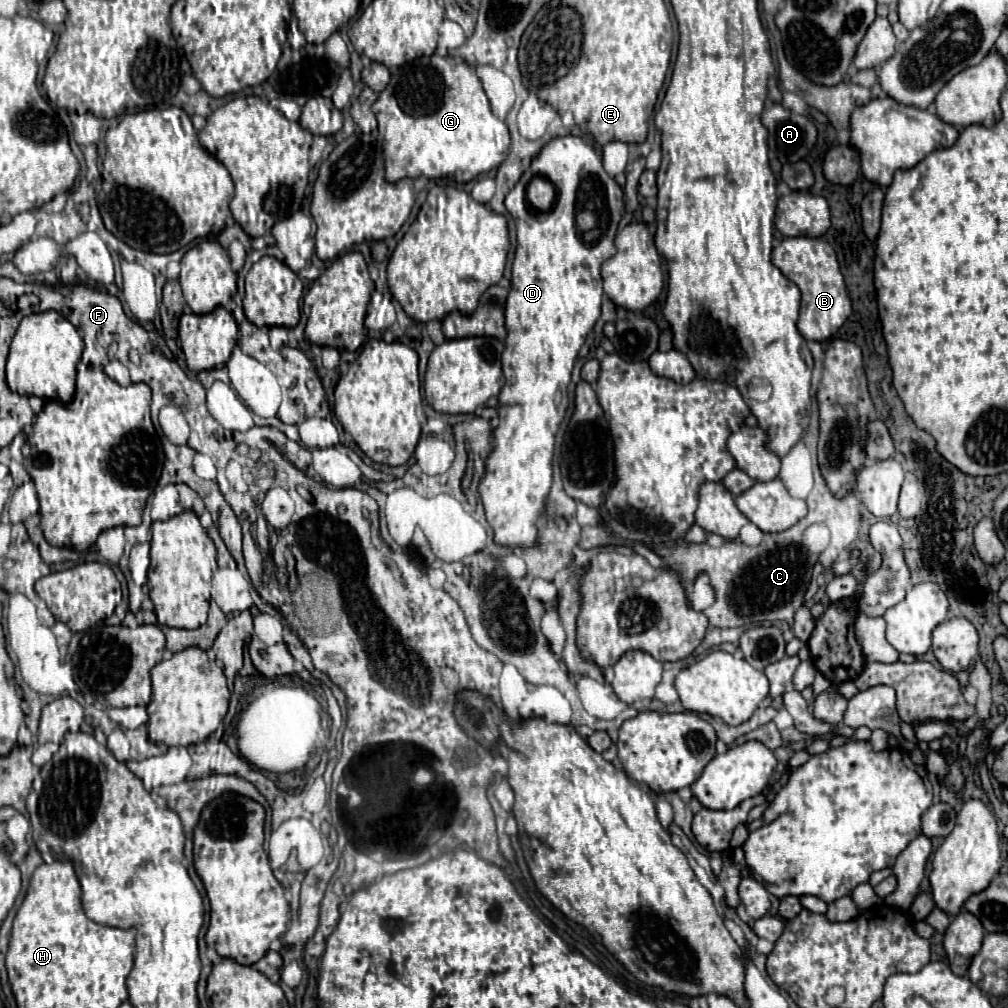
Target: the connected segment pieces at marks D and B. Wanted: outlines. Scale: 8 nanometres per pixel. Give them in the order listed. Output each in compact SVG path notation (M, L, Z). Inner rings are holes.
M567 134L555 136L543 146L515 188L505 196L505 206L517 226L511 292L505 306L507 340L501 356L505 386L499 392L499 426L493 432L495 450L487 460L487 474L479 484L479 494L485 506L487 522L495 530L495 542L509 546L531 546L535 544L537 524L551 488L553 440L567 410L567 384L571 380L571 370L579 348L601 314L603 280L599 268L615 254L613 238L621 220L623 188L605 172L601 158L583 142L581 136ZM535 176L543 176L555 186L557 198L549 214L531 210L525 198L525 188Z
M805 236L783 238L783 242L773 248L771 262L801 290L801 312L797 320L797 330L801 336L815 342L825 342L835 336L851 316L851 300L843 282L843 274L839 270L835 250L829 246L829 242Z

